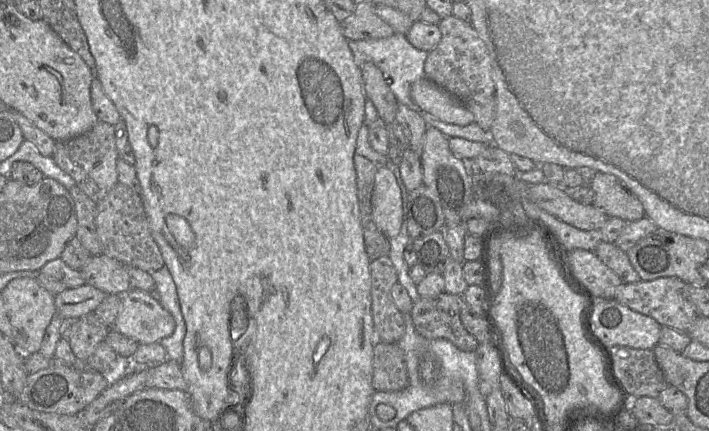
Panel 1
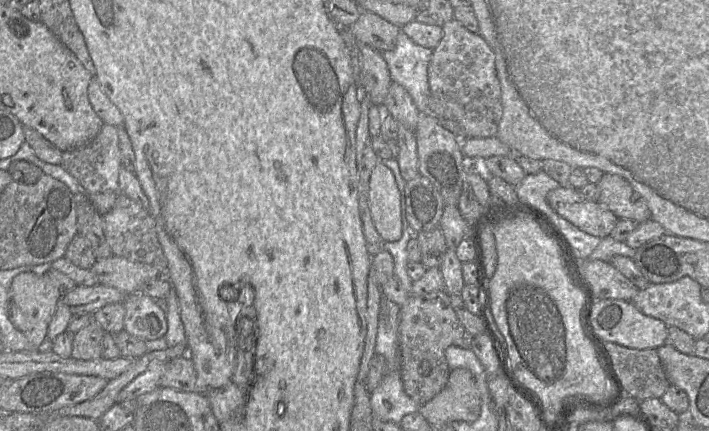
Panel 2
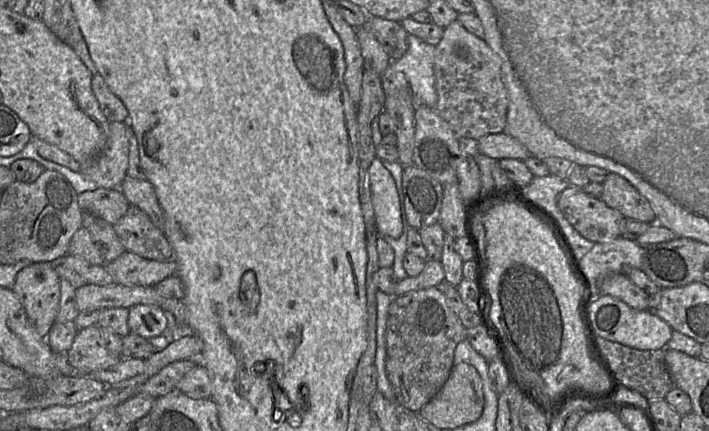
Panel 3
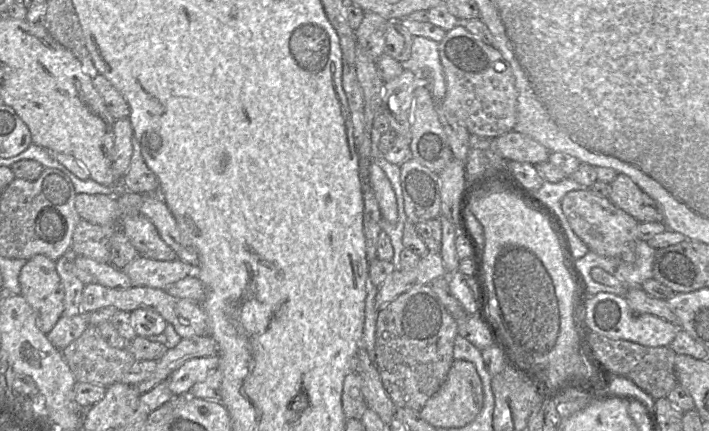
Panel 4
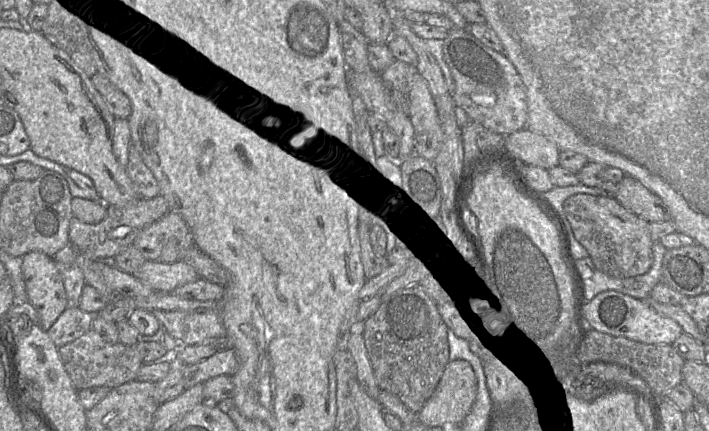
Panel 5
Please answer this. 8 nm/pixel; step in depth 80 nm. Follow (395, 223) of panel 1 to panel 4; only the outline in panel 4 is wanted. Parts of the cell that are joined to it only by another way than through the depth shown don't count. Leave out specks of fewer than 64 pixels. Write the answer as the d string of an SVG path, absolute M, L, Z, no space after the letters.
M373 160L369 166L369 180L382 218L390 223L395 223L398 212L394 190L384 171Z

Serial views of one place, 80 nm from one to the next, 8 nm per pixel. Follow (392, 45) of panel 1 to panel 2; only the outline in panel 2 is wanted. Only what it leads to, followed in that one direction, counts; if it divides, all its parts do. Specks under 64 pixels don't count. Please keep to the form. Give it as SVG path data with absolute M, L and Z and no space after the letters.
M402 30L397 37L395 48L390 51L382 52L392 81L401 85L410 94L420 113L430 113L431 91L428 78L428 67L432 58L432 53L432 49L416 44L406 36Z

